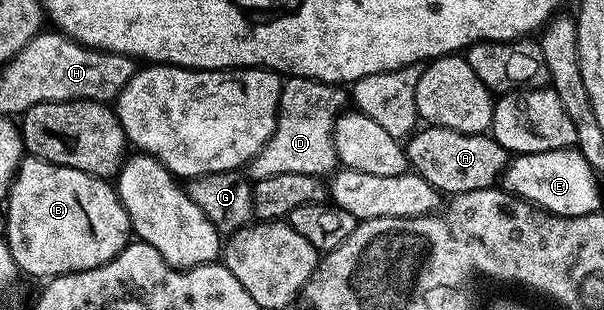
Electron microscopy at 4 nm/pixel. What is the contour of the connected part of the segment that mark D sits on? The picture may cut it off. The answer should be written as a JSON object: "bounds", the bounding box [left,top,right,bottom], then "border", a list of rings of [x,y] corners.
{"bounds":[249,76,344,178],"border":[[[307,76],[283,79],[282,102],[274,133],[250,161],[249,175],[257,178],[295,172],[322,178],[331,173],[336,166],[334,120],[344,108],[342,90],[337,84],[326,84],[322,80],[313,80]]]}

